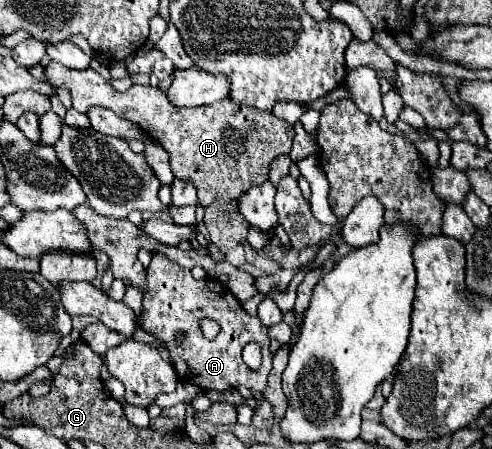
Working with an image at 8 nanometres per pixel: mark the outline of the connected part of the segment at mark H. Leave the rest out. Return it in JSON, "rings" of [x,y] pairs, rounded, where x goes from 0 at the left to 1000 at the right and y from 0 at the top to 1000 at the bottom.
{"rings":[[[100,138],[91,151],[91,169],[108,196],[136,196],[148,223],[148,241],[157,249],[177,249],[185,236],[209,236],[230,245],[238,258],[258,263],[274,272],[291,294],[299,294],[315,316],[323,316],[343,339],[343,361],[356,396],[384,401],[400,419],[400,441],[409,459],[433,459],[433,454],[465,454],[482,445],[490,432],[498,432],[510,414],[535,410],[547,396],[547,370],[555,352],[571,343],[587,343],[591,316],[600,303],[600,290],[587,272],[559,263],[551,249],[514,245],[506,236],[478,232],[474,223],[457,218],[449,227],[437,227],[429,236],[400,236],[400,241],[360,241],[352,236],[335,205],[315,200],[307,192],[283,192],[270,187],[254,205],[238,205],[226,196],[226,187],[201,169],[189,151],[173,156],[144,156],[136,147],[124,147],[120,138]]]}

